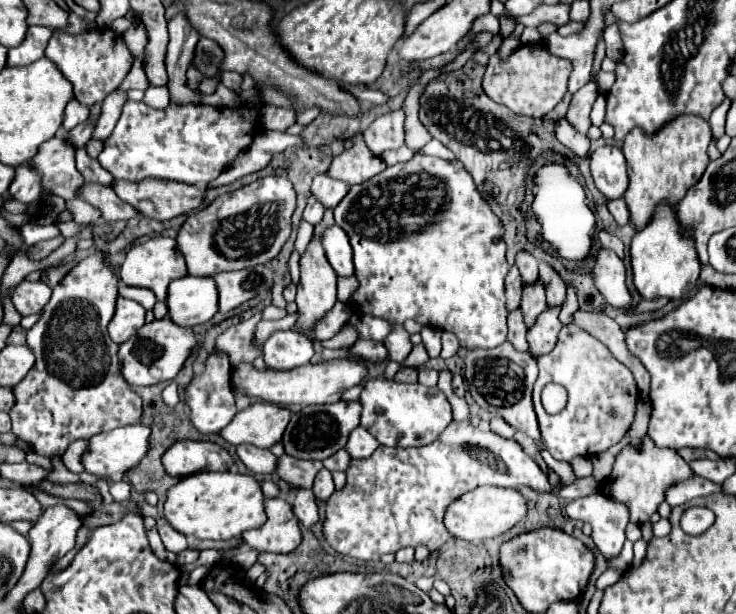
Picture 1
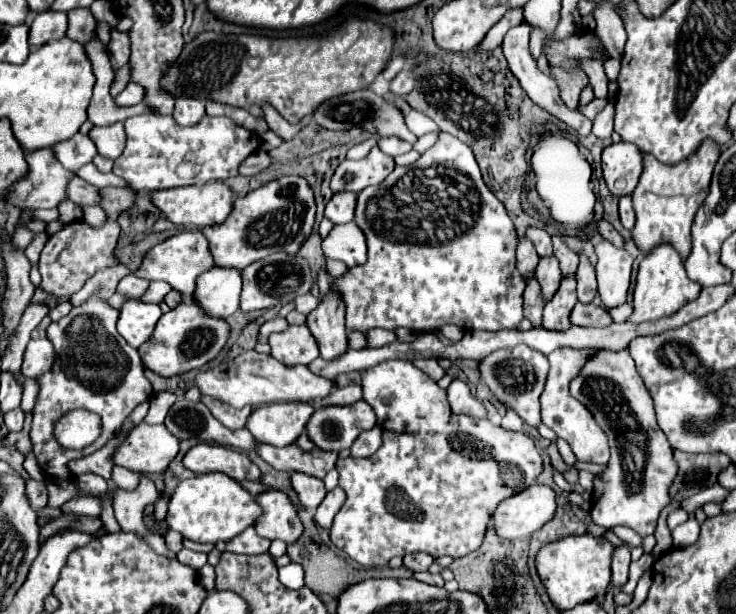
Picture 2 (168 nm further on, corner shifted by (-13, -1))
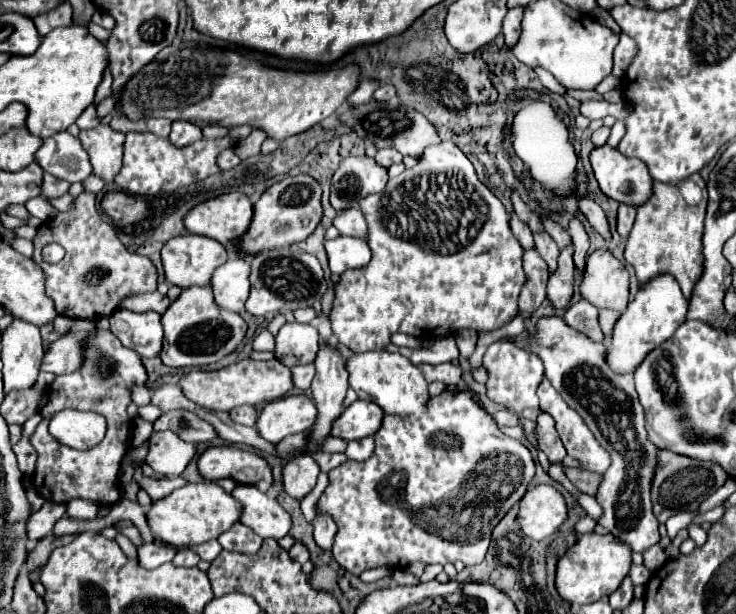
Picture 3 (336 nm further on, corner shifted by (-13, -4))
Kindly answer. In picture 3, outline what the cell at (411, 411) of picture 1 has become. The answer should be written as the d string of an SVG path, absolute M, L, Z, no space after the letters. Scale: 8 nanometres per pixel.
M383 350L353 354L351 358L347 358L347 370L349 386L357 392L357 396L361 400L371 400L379 404L387 416L415 416L427 406L431 398L427 390L427 380L423 378L421 370L401 354L389 354Z

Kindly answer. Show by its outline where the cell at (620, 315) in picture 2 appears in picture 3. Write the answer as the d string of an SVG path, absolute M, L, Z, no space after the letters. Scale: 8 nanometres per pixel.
M601 310L599 312L599 324L601 324L601 330L605 332L605 336L611 336L613 332L613 326L615 322L619 320L619 312L613 312L613 310Z

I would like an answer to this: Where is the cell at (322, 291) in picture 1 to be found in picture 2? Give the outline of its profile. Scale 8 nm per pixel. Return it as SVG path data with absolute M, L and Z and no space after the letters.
M331 289L329 295L323 301L319 301L319 307L307 315L307 327L317 339L319 353L323 359L333 361L335 357L341 357L349 349L343 317L343 301Z

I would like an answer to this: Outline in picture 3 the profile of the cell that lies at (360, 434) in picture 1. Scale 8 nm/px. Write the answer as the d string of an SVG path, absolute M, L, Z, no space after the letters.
M363 438L363 440L355 440L355 442L349 442L345 454L347 458L351 460L367 460L371 454L373 454L373 438Z

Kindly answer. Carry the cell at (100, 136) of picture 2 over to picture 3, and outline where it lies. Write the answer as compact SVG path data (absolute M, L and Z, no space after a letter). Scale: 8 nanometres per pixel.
M101 124L93 130L81 130L79 140L83 148L89 152L93 172L107 184L111 184L121 168L125 134L109 128L109 124Z

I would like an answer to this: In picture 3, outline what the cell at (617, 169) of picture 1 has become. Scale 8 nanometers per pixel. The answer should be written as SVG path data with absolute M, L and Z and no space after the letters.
M603 144L591 152L591 166L605 196L631 206L649 200L653 178L643 160L625 156L619 148Z

